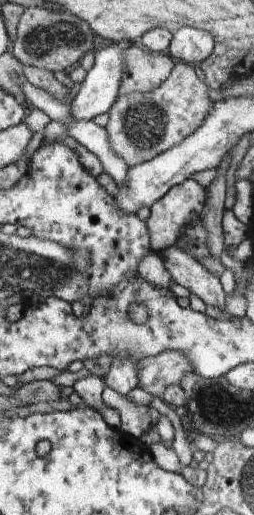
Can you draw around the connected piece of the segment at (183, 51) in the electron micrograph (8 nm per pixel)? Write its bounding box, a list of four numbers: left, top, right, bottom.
[168,26,215,64]

